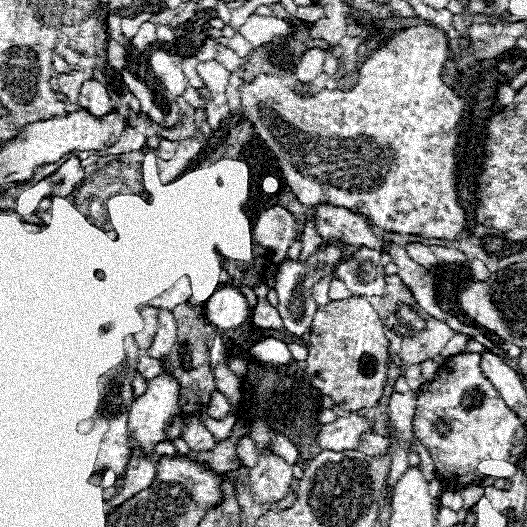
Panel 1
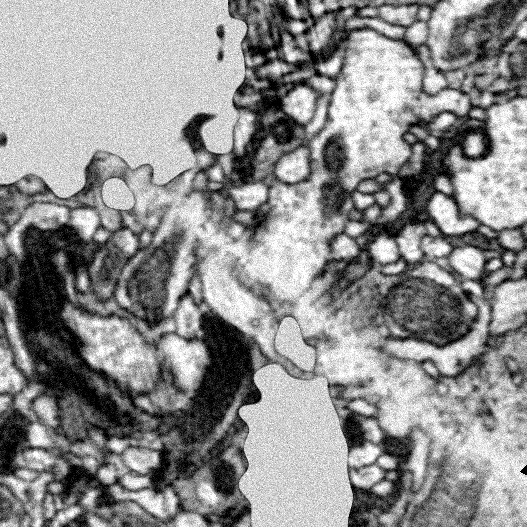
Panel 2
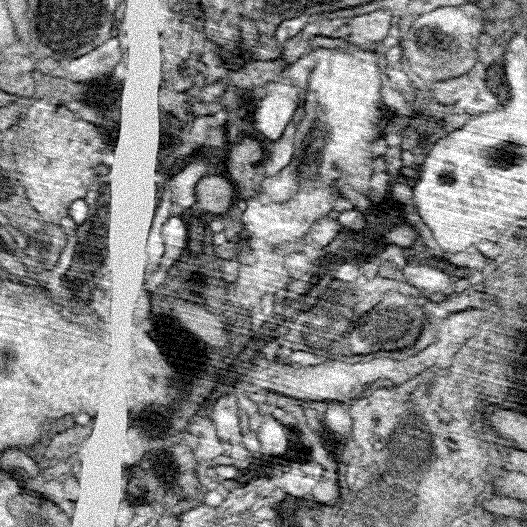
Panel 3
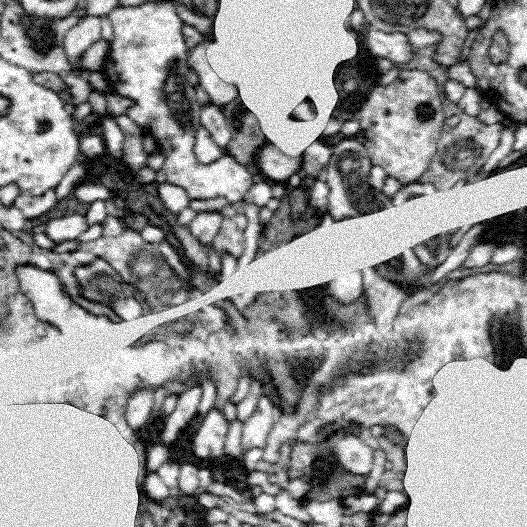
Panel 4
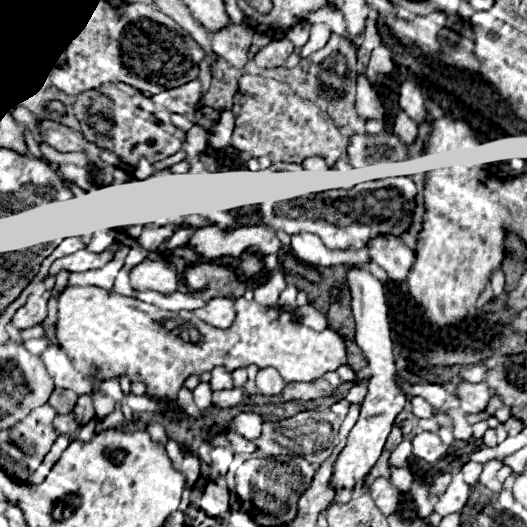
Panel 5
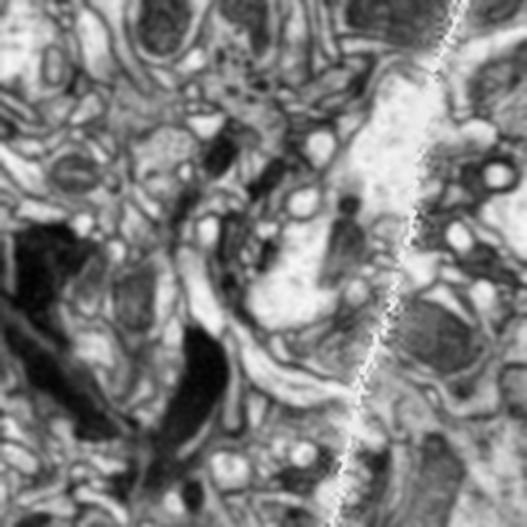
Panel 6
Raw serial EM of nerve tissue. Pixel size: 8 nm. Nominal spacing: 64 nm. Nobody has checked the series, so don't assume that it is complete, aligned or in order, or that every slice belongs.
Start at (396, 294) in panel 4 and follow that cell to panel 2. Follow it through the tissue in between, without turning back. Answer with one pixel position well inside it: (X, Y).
(190, 320)

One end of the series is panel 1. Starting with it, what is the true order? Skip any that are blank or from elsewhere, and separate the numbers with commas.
1, 4, 3, 5, 2, 6

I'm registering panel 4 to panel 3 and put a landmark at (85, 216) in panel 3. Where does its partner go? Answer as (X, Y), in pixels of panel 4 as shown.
(372, 182)

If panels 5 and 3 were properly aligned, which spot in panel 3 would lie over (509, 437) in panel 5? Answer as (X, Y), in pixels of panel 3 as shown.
(223, 502)

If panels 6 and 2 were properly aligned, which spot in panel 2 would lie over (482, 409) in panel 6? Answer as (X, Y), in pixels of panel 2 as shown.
(483, 378)

